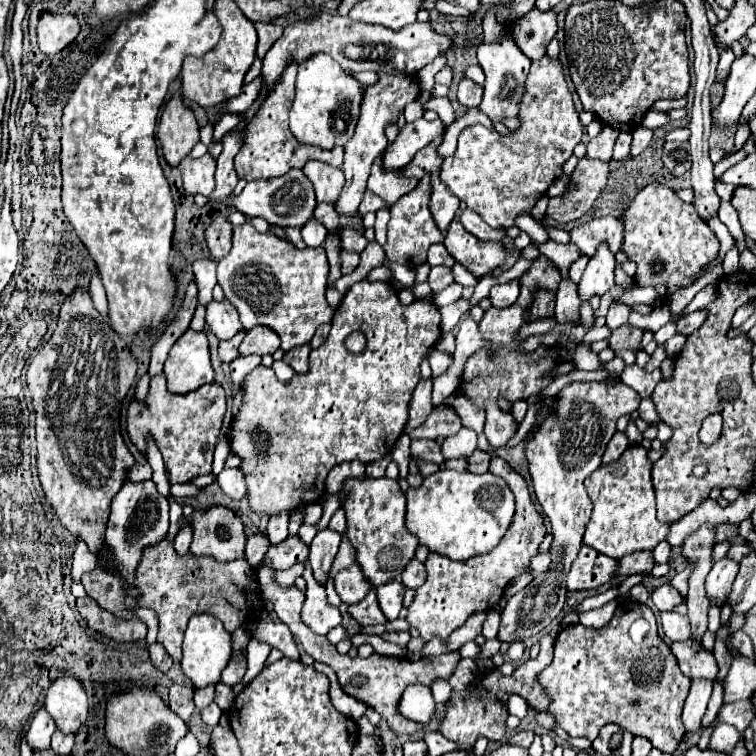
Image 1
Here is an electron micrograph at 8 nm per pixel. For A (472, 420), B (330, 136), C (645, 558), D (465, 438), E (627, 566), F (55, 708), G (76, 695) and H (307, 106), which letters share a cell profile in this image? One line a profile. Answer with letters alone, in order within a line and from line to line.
A
B H
C E
D
F G

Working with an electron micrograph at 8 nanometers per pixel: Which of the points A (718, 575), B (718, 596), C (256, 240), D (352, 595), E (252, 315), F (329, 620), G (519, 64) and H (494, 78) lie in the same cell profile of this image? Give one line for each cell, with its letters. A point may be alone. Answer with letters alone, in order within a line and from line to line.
A B
C E
D
F
G H

